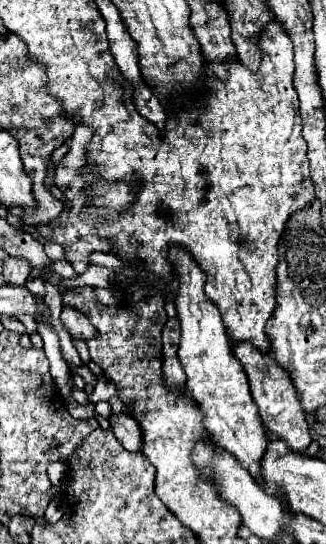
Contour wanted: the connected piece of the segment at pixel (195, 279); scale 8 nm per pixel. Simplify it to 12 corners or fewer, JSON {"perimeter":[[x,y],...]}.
{"perimeter":[[172,250],[178,358],[204,428],[254,478],[268,444],[206,274]]}

